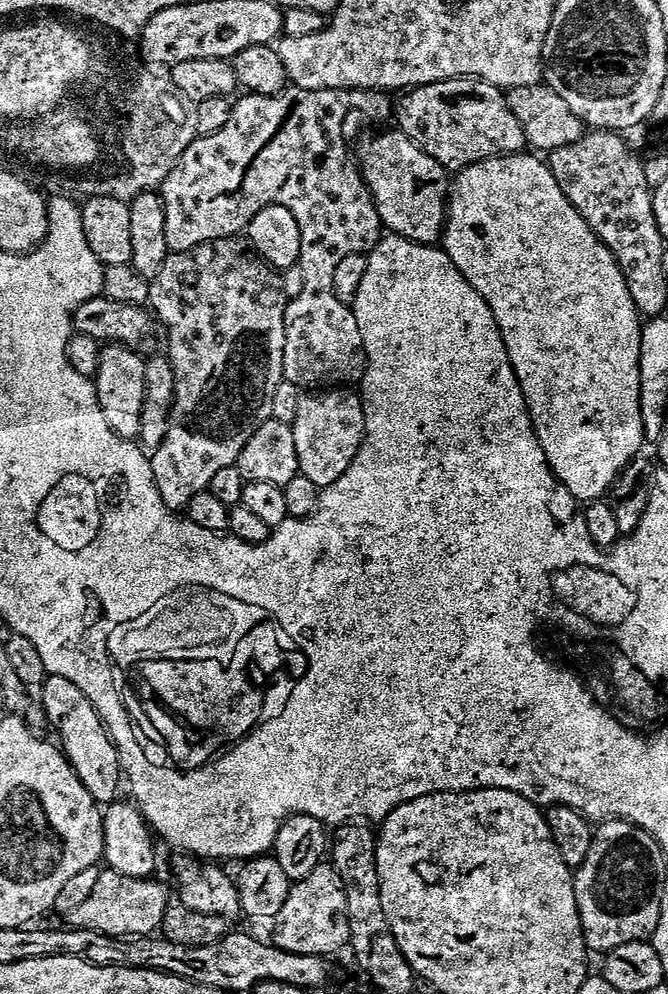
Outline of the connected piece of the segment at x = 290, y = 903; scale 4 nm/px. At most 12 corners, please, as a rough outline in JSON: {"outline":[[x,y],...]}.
{"outline":[[322,862],[295,881],[275,947],[332,958],[349,947],[342,878]]}

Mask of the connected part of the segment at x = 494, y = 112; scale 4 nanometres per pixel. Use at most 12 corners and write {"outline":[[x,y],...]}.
{"outline":[[463,80],[421,84],[399,132],[448,174],[519,153],[523,129]]}

